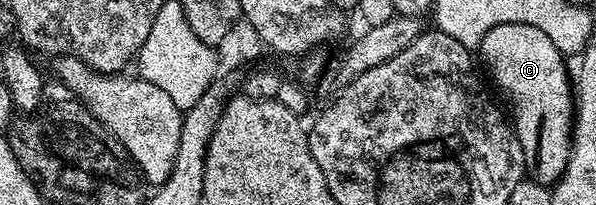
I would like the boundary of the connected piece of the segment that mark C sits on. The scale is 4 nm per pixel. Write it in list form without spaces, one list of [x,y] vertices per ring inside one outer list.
[[[505,23],[484,33],[480,54],[490,66],[495,85],[510,102],[512,126],[526,158],[525,170],[529,178],[543,185],[557,183],[570,160],[576,118],[572,75],[566,72],[567,60],[562,51],[556,49],[556,45],[552,45],[552,37],[536,29],[536,25]]]

